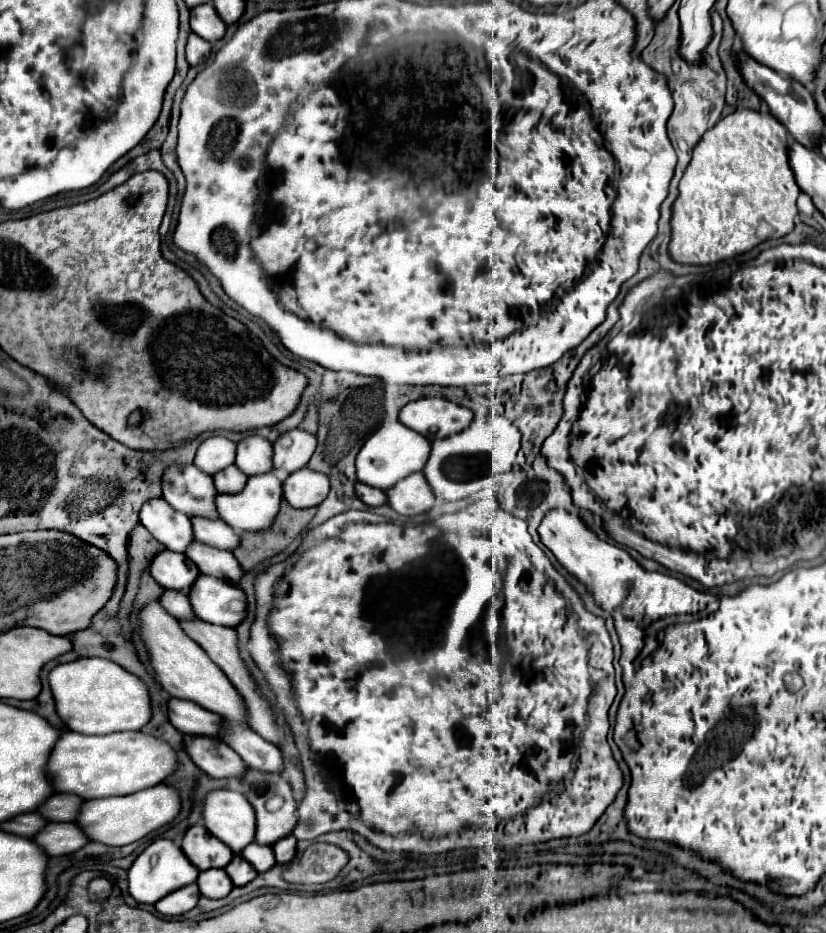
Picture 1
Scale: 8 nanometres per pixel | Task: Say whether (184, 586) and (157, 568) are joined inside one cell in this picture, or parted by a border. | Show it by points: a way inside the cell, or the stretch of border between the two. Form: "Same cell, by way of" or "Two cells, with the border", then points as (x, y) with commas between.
Same cell, by way of (174, 570)

